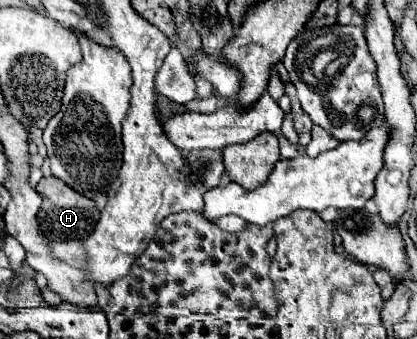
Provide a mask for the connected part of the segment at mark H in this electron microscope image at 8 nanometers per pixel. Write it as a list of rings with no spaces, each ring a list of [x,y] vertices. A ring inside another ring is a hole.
[[[43,177],[37,185],[37,193],[43,199],[41,209],[37,213],[37,223],[49,241],[83,241],[93,231],[99,219],[99,209],[95,207],[95,201],[73,191],[57,177]]]

